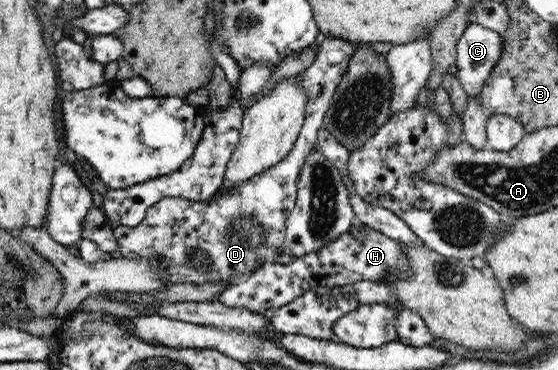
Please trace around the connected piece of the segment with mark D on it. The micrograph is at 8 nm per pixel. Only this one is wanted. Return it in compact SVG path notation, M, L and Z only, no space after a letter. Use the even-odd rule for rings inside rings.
M328 36L319 47L316 60L296 76L306 89L308 104L305 108L305 121L292 150L272 168L251 179L233 186L228 192L209 200L188 201L182 198L167 197L148 208L140 224L129 227L113 226L118 254L125 258L152 258L161 256L157 272L163 284L210 284L210 282L238 282L256 272L274 254L285 250L285 220L297 202L298 176L312 148L316 147L318 130L323 128L323 118L330 108L331 97L343 79L350 58L362 45L344 38ZM189 249L204 249L212 264L206 272L201 272L196 264L191 264Z

